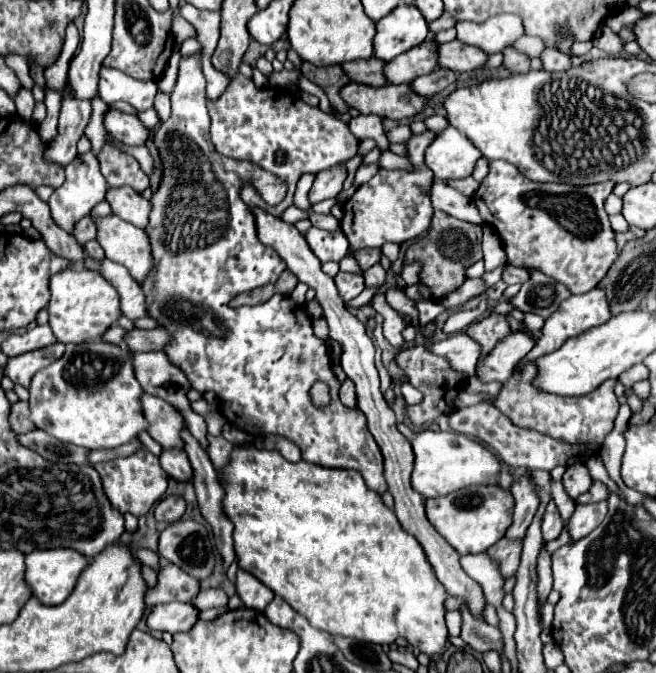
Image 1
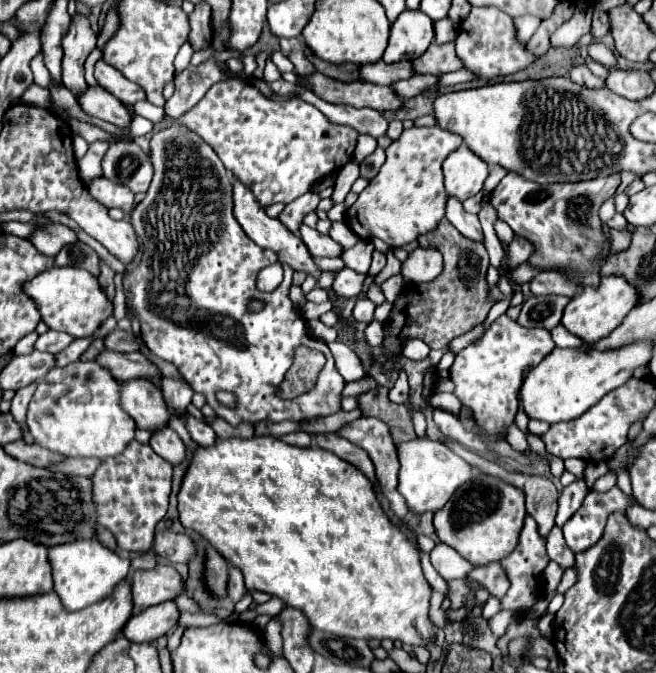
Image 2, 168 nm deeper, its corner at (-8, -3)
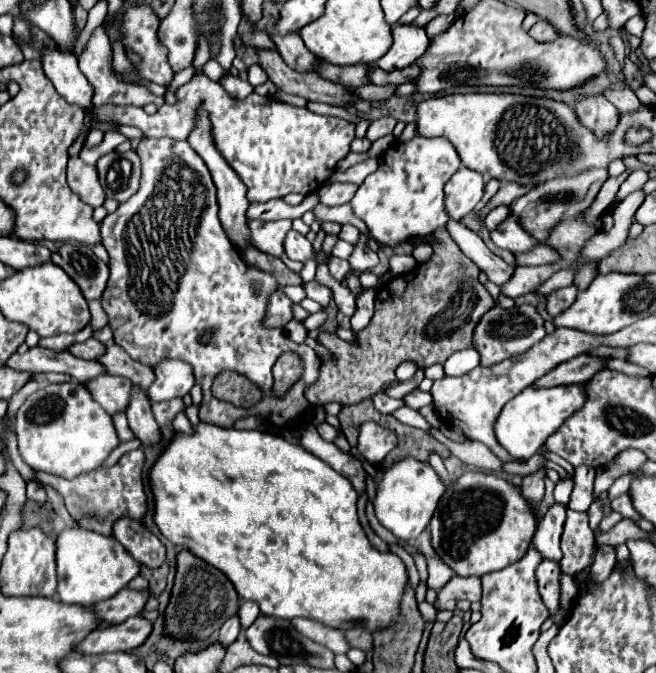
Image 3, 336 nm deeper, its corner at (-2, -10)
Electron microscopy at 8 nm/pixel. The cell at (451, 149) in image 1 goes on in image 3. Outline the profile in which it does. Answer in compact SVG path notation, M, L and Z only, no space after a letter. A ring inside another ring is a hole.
M460 166L456 174L444 186L444 204L450 218L460 220L472 212L484 192L484 176L466 166Z

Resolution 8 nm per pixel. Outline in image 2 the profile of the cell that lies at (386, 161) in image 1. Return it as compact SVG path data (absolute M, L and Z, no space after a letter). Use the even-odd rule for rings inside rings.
M378 147L372 155L368 155L368 157L360 163L360 175L362 175L364 179L372 179L372 177L378 173L378 169L382 167L382 163L384 163L384 149Z

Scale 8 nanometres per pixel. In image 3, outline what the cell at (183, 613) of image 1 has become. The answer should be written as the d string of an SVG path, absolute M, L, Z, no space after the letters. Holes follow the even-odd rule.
M134 616L122 624L110 624L92 632L80 646L80 654L104 654L104 652L128 652L142 646L152 632L152 622L144 616Z

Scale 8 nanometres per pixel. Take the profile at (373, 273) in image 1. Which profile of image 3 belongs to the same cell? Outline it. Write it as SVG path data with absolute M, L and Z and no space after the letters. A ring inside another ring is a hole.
M360 236L358 244L354 246L352 256L348 258L348 262L350 262L350 266L352 266L354 272L366 272L366 270L372 270L372 268L380 262L380 260L378 260L378 254L366 248L366 240L368 240L366 236Z

